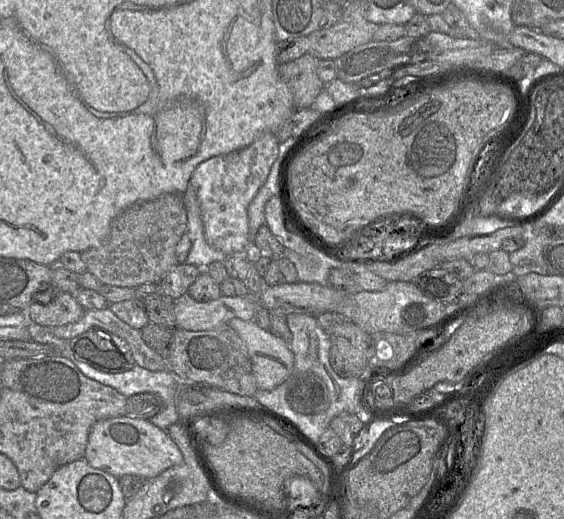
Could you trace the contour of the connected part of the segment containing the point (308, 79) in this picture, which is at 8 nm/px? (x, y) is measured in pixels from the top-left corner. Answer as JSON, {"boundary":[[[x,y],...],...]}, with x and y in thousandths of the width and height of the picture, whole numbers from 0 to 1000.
{"boundary":[[[543,102],[493,127],[495,146],[516,173],[525,210],[548,208],[574,171],[576,162],[562,143],[566,116]]]}

